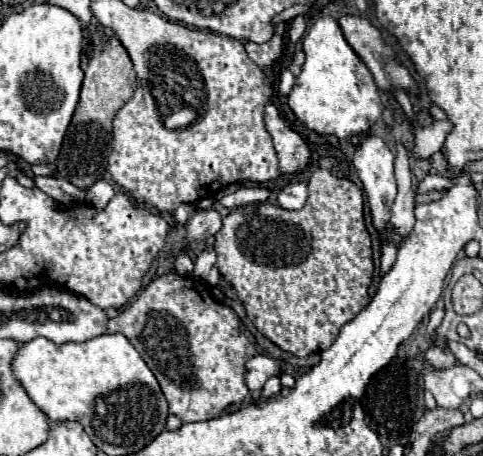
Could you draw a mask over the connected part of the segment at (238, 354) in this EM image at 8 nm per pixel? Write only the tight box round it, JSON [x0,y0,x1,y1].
[107,271,257,423]

